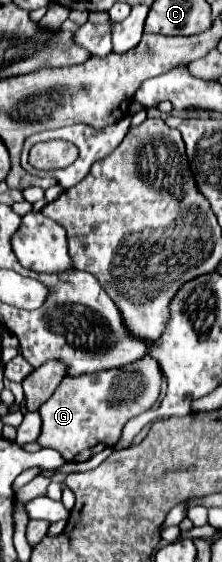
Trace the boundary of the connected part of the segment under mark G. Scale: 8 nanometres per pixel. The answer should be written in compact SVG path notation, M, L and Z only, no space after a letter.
M139 358L137 362L131 362L131 366L113 368L113 370L99 370L97 374L81 374L77 378L65 376L63 382L57 386L53 396L39 408L43 428L37 438L41 448L53 448L61 452L61 456L67 462L87 462L91 456L105 448L113 448L121 440L123 426L139 416L141 412L149 410L161 392L161 370L153 358Z

